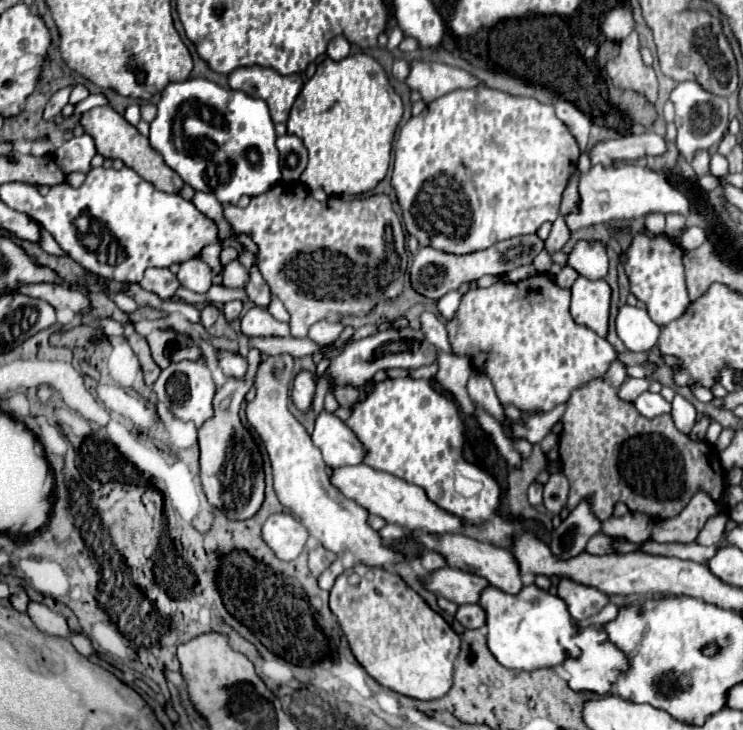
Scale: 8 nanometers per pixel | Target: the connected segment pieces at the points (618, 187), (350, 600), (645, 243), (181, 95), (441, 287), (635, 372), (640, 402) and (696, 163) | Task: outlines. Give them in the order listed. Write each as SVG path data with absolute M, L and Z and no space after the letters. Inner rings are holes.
M618 164L618 168L590 168L580 176L580 212L566 218L570 230L590 224L608 224L612 220L630 220L646 214L682 214L688 216L692 202L676 188L666 174L658 174L638 164Z
M364 564L354 566L354 570L362 576L360 586L356 588L348 586L346 574L340 574L330 590L330 608L336 614L344 634L348 636L348 644L356 660L376 682L380 682L382 686L398 694L418 698L418 700L442 698L452 684L452 664L460 648L458 634L398 574L390 574L390 572L384 574L382 570Z
M636 234L626 250L626 262L624 262L624 272L630 282L630 292L646 304L646 310L650 318L658 324L670 324L682 312L688 308L690 298L684 282L684 266L682 266L682 254L684 250L666 238L664 234L658 234L654 238L646 234Z
M204 78L172 82L158 102L158 116L150 124L150 144L158 150L164 162L176 170L194 190L212 192L222 204L238 204L240 196L260 196L282 180L278 150L274 146L276 132L264 100L250 98L244 92L220 88Z
M536 234L516 236L516 238L510 238L506 242L498 242L498 244L490 246L488 250L472 252L470 256L446 256L446 252L434 252L434 248L420 248L412 260L410 284L418 294L432 298L432 300L438 300L446 292L458 290L460 284L474 282L476 278L480 278L484 274L492 274L492 276L504 274L504 272L510 272L518 266L532 264L532 260L536 258L536 254L540 254L540 250L544 250L544 240L536 238Z
M642 364L642 366L624 366L628 378L648 378L650 372L654 370L652 364Z
M650 391L644 392L644 396L639 396L634 405L640 414L650 419L670 412L670 404L660 394Z
M700 150L696 152L696 156L692 158L692 168L696 170L696 174L706 174L710 170L710 156L706 150Z

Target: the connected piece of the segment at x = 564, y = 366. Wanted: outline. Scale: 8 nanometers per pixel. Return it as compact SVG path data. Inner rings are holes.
M536 272L520 282L506 282L502 276L496 276L490 288L470 288L462 296L454 318L446 322L452 354L468 356L472 368L492 380L502 406L516 406L528 418L538 412L550 412L554 406L564 404L576 388L582 388L594 378L604 378L608 366L618 360L618 352L608 340L576 324L568 308L570 288L560 288L550 274Z

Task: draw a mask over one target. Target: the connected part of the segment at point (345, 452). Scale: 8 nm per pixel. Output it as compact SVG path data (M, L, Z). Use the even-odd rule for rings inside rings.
M322 410L312 432L312 442L320 448L328 468L356 466L364 462L366 446L334 414Z

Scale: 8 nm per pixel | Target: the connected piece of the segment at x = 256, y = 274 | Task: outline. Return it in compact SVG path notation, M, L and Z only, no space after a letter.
M256 264L250 266L248 274L250 274L250 282L248 282L248 286L246 286L248 300L250 300L252 304L260 306L260 308L266 308L266 306L270 304L270 300L272 300L272 292L270 292L266 280L262 278L262 274L260 274L260 270L258 270Z

